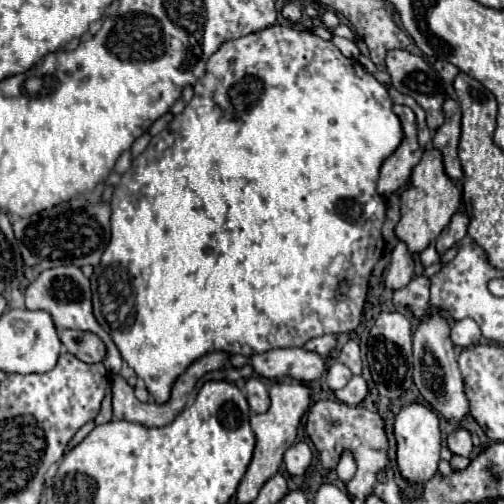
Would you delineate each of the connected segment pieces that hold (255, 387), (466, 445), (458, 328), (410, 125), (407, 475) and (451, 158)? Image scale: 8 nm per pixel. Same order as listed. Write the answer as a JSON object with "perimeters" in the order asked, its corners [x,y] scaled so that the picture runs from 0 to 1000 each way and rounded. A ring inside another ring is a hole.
{"perimeters":[[[[494,750],[490,754],[486,786],[490,786],[490,798],[494,798],[494,806],[498,806],[498,813],[506,821],[530,817],[530,810],[534,810],[534,782],[530,782],[530,766],[514,750]]],[[[907,849],[903,857],[891,861],[887,869],[887,885],[899,901],[911,901],[911,905],[931,905],[935,893],[938,893],[938,881],[935,881],[935,861],[927,849]]],[[[935,631],[903,639],[899,651],[895,651],[895,663],[899,663],[899,683],[907,690],[915,690],[915,694],[938,687],[954,671],[954,655],[950,655],[950,647]]],[[[780,210],[780,222],[796,234],[804,274],[792,286],[792,294],[756,329],[748,381],[764,393],[772,393],[812,357],[815,337],[831,325],[839,310],[831,294],[831,278],[827,278],[827,238],[823,238],[819,218],[808,210]]],[[[819,798],[804,810],[796,810],[796,817],[788,821],[784,829],[784,869],[788,869],[788,921],[792,921],[792,937],[800,944],[800,952],[815,956],[815,960],[827,960],[827,964],[839,964],[843,956],[851,956],[871,933],[871,917],[875,917],[875,853],[871,853],[871,825],[843,802],[831,802],[831,798]]],[[[887,194],[883,198],[883,246],[867,258],[859,274],[859,290],[879,306],[883,341],[895,357],[919,353],[919,337],[907,313],[907,290],[911,290],[911,262],[915,262],[915,214],[907,198]]]]}

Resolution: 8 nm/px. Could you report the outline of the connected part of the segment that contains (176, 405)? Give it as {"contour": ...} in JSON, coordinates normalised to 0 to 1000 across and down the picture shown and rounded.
{"contour":[[[419,698],[419,702],[407,702],[399,706],[391,718],[383,718],[355,750],[351,758],[343,762],[343,774],[339,774],[339,790],[327,798],[327,802],[312,802],[312,798],[276,798],[268,790],[268,778],[264,770],[252,762],[252,754],[236,742],[220,746],[220,774],[224,774],[224,829],[228,833],[252,833],[252,837],[272,837],[272,841],[284,841],[284,845],[331,845],[335,837],[347,833],[347,825],[367,810],[371,802],[371,786],[379,782],[379,774],[387,770],[391,754],[411,742],[411,738],[423,738],[423,734],[435,734],[446,714],[454,706],[446,698]]]}

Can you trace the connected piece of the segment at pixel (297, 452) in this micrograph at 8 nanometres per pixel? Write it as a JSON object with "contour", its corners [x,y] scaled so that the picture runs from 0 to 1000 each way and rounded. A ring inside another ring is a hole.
{"contour":[[[605,877],[581,881],[565,901],[562,901],[565,929],[577,944],[601,944],[605,933],[617,921],[617,889]]]}

